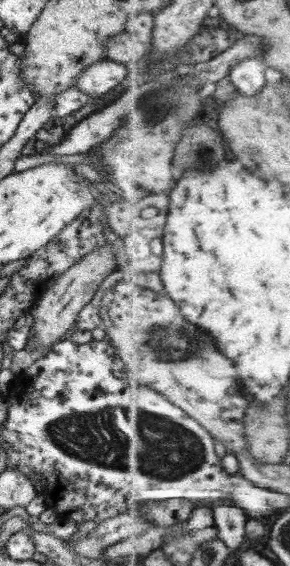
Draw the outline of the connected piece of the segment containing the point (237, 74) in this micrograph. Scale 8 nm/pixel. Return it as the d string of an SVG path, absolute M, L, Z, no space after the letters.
M250 56L248 59L237 63L229 73L229 79L235 85L240 94L259 94L259 91L267 84L266 63L263 56Z

